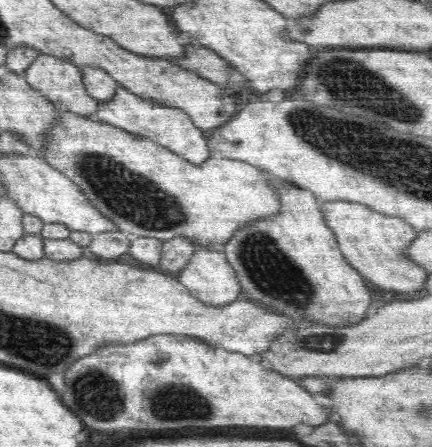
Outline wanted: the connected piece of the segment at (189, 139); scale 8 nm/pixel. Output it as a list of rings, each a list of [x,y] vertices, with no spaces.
[[[118,86],[114,95],[105,102],[97,102],[97,110],[90,115],[90,119],[112,124],[134,136],[148,138],[179,155],[190,163],[201,164],[211,156],[206,145],[204,132],[190,119],[184,110],[178,107],[168,107],[164,104],[150,102],[130,92],[128,88]]]

